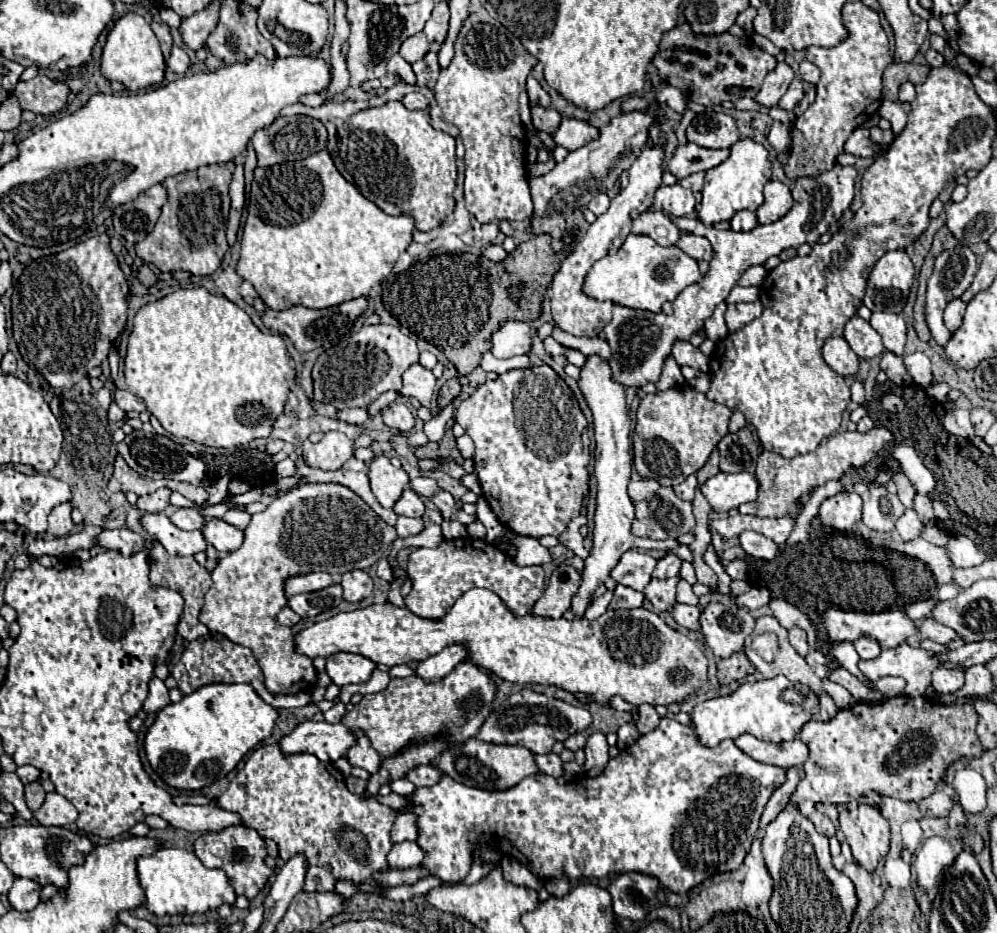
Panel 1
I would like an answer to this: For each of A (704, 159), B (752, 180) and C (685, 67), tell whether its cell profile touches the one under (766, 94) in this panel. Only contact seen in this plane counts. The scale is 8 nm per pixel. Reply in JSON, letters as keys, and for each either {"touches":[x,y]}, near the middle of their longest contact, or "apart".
{"A":"apart","B":"apart","C":{"touches":[765,77]}}

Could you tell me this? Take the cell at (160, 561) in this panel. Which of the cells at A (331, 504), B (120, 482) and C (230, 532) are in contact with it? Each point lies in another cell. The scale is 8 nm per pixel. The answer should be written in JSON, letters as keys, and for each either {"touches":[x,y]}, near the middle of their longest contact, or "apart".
{"A":{"touches":[203,604]},"B":"apart","C":"apart"}

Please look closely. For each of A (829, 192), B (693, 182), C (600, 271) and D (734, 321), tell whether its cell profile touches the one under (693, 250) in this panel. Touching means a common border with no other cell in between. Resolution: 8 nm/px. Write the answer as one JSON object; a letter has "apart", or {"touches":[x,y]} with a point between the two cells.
{"A":{"touches":[703,237]},"B":"apart","C":{"touches":[686,252]},"D":"apart"}

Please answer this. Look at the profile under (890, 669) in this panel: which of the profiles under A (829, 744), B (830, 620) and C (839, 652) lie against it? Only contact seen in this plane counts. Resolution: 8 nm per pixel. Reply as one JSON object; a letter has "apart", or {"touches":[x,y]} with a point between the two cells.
{"A":{"touches":[913,697]},"B":{"touches":[894,647]},"C":{"touches":[863,673]}}

